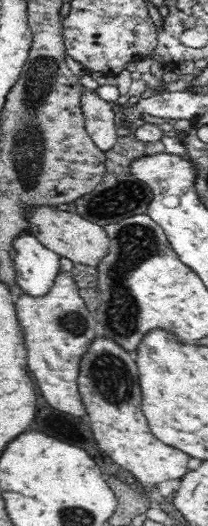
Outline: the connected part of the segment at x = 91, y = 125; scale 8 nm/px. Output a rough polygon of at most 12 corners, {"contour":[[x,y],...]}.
{"contour":[[83,87],[81,111],[92,141],[103,152],[118,134],[114,106]]}

